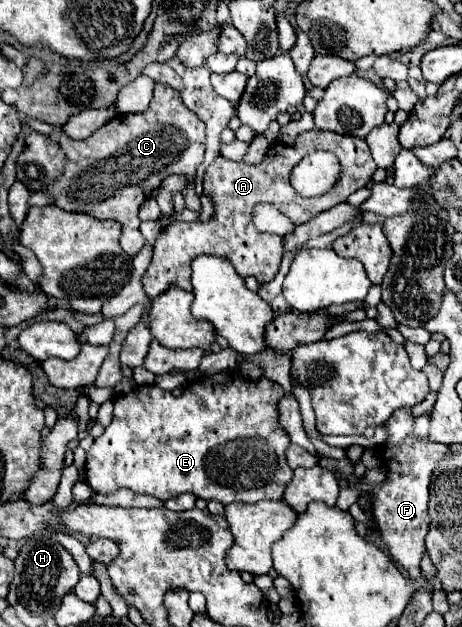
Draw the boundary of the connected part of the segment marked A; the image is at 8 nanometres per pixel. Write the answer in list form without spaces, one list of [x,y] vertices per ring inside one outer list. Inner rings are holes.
[[[310,130],[296,138],[292,146],[286,144],[272,144],[268,154],[258,164],[246,164],[246,162],[232,162],[222,156],[218,156],[204,174],[204,194],[214,204],[214,216],[208,222],[172,222],[166,226],[160,236],[154,242],[154,256],[152,262],[142,276],[144,292],[150,298],[156,298],[162,294],[168,286],[176,284],[184,290],[190,290],[190,260],[200,254],[216,254],[232,260],[236,272],[246,278],[254,276],[260,284],[270,282],[280,266],[282,260],[282,238],[274,234],[264,234],[256,230],[252,222],[252,210],[260,202],[274,204],[282,214],[286,214],[296,226],[312,220],[320,212],[344,202],[352,192],[366,186],[376,170],[376,162],[372,160],[368,146],[364,140],[356,136],[342,136],[336,132],[324,132],[324,130]],[[328,150],[334,152],[342,164],[340,172],[340,184],[336,186],[336,192],[328,192],[328,196],[320,196],[316,200],[304,200],[296,194],[296,190],[290,186],[290,172],[292,168],[308,154]]]

